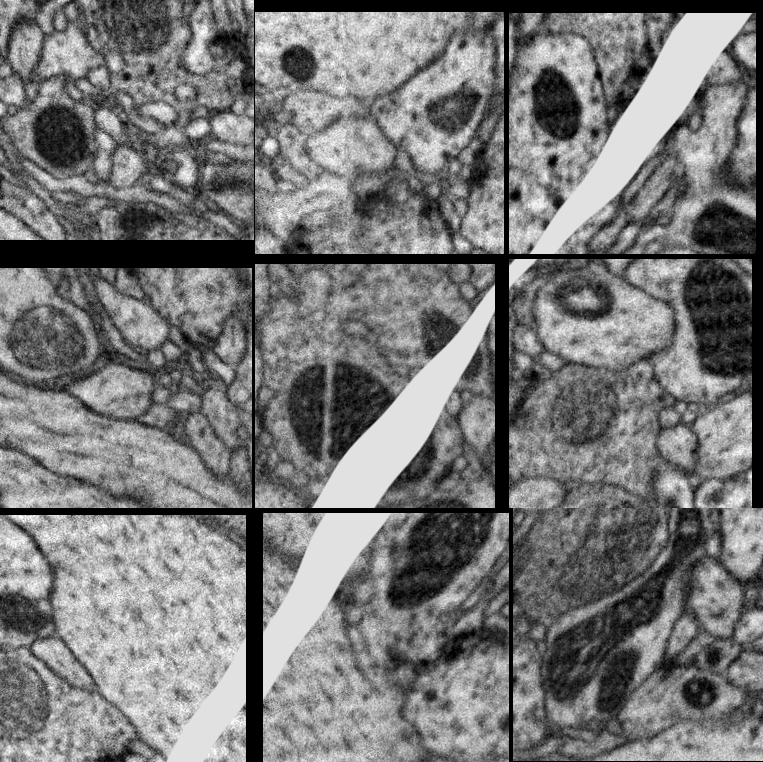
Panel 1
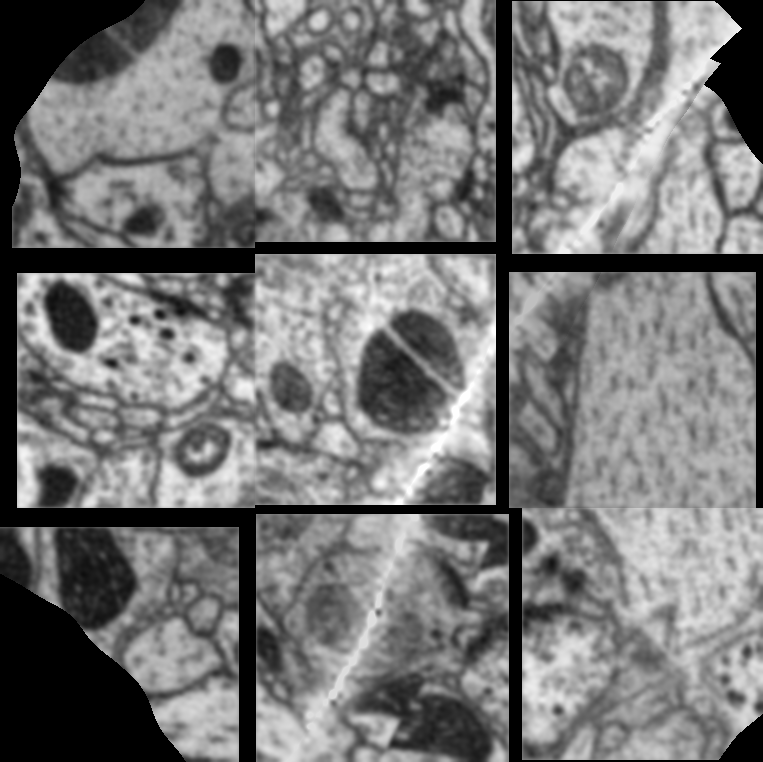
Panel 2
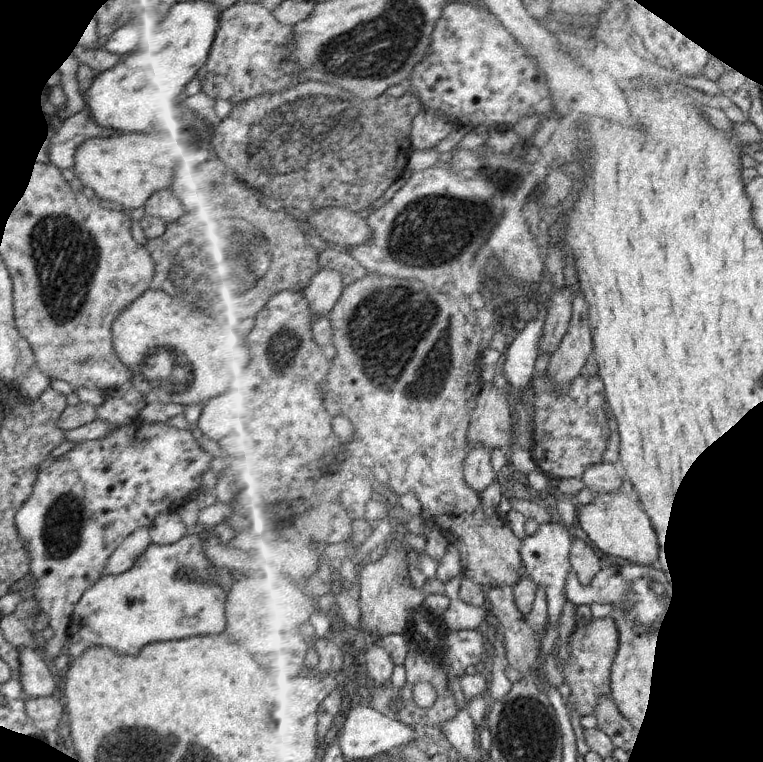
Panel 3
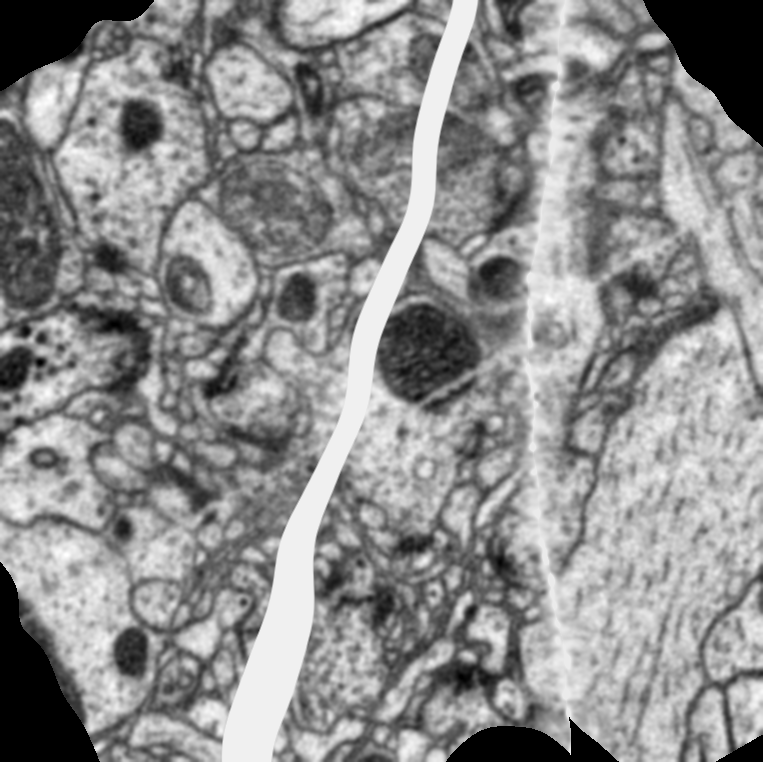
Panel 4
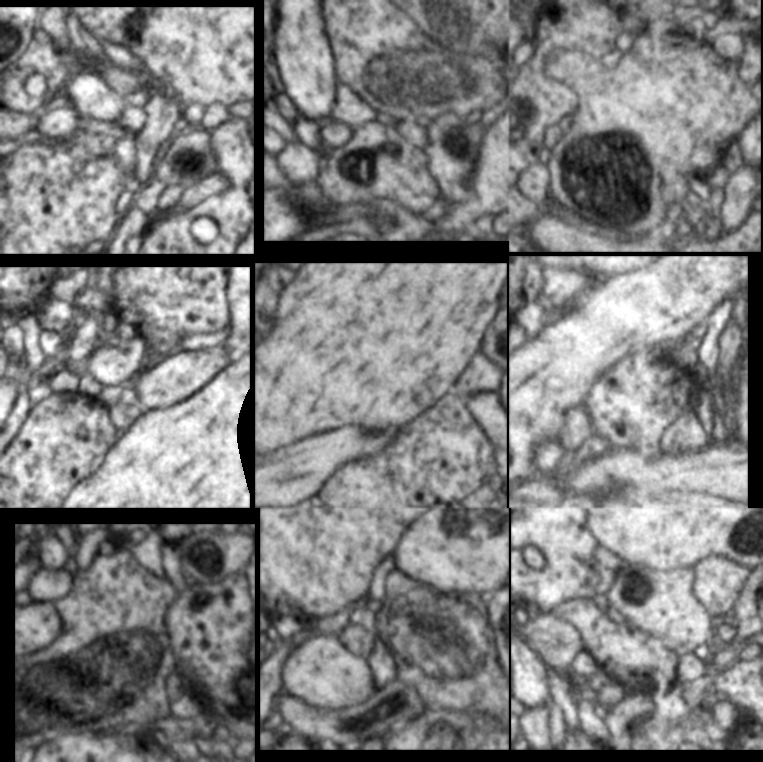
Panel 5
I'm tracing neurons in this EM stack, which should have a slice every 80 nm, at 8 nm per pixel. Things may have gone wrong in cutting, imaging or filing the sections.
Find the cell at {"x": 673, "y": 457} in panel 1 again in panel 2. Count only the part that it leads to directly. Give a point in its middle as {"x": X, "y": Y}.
{"x": 203, "y": 616}

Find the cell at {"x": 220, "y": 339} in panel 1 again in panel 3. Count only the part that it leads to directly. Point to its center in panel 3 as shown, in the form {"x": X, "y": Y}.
{"x": 478, "y": 469}

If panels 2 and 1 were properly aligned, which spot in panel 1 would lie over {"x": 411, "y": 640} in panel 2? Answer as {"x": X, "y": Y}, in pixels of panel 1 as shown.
{"x": 568, "y": 593}

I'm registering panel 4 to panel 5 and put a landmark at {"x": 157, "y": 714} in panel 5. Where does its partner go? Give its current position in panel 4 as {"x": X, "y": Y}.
{"x": 85, "y": 277}

